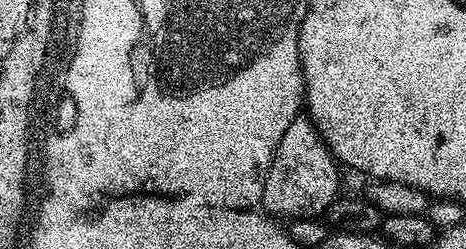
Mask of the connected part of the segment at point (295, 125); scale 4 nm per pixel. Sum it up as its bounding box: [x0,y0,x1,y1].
[262,114,340,221]

